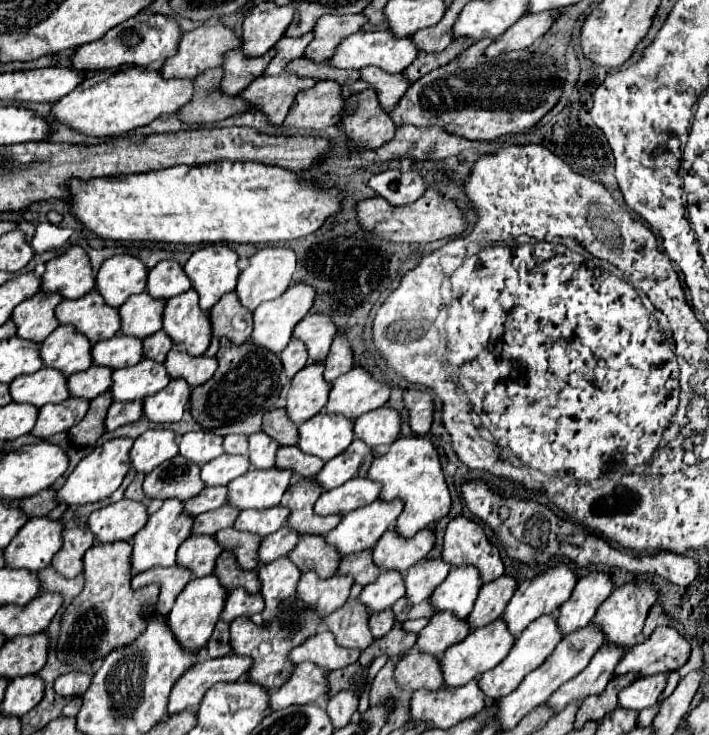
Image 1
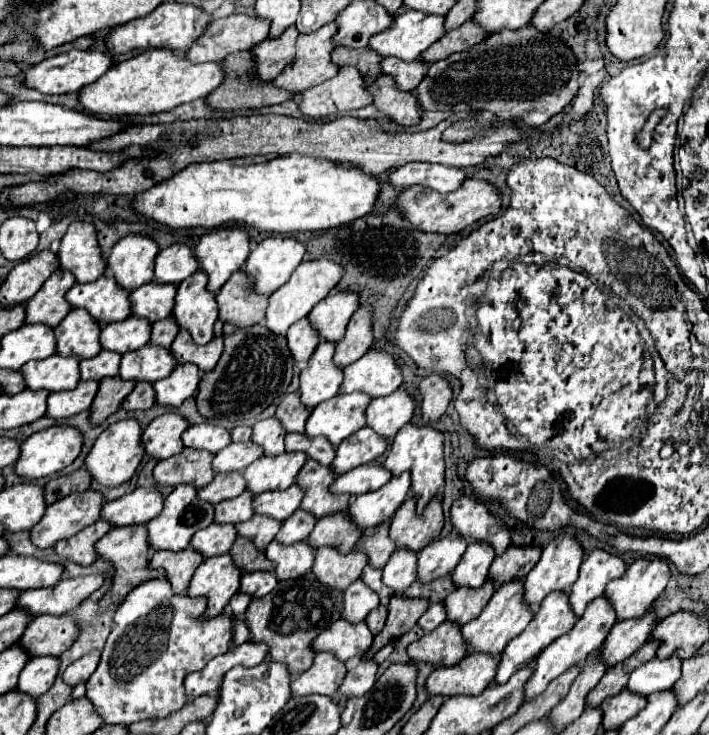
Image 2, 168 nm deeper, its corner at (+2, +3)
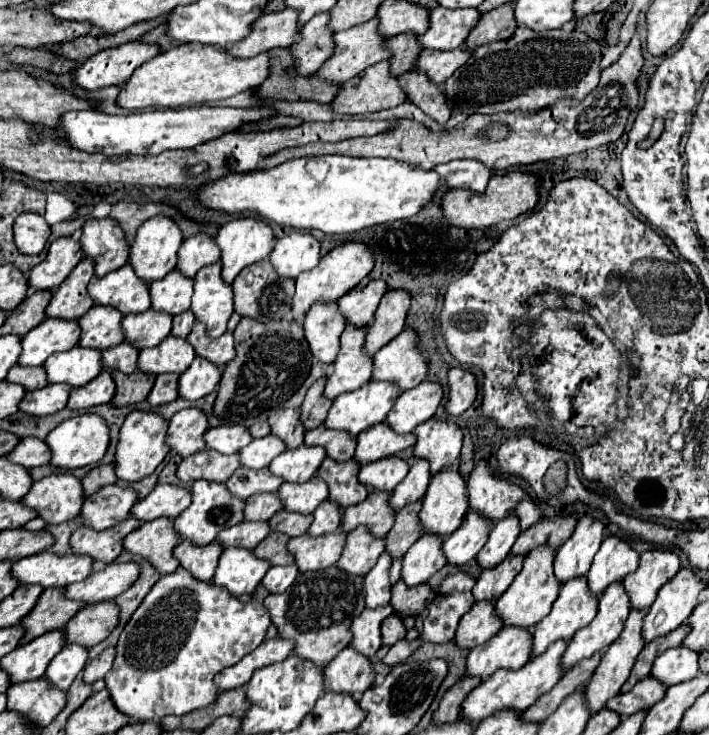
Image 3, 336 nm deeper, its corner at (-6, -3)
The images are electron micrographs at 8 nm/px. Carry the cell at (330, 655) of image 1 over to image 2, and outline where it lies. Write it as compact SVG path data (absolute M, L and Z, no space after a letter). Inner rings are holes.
M346 619L334 621L326 631L314 639L314 651L332 651L340 661L348 661L354 655L364 655L372 645L374 635L366 627L366 621L350 623Z

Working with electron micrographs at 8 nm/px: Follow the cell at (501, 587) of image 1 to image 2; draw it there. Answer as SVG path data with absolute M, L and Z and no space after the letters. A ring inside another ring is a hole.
M510 545L502 555L496 555L490 565L490 577L500 585L510 579L524 579L528 571L538 563L542 545Z

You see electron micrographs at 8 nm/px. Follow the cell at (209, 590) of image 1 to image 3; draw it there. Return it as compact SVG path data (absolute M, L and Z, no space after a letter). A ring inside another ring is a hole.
M230 547L222 551L212 583L226 587L232 597L240 597L244 593L254 593L268 569L270 563L256 559L252 551Z

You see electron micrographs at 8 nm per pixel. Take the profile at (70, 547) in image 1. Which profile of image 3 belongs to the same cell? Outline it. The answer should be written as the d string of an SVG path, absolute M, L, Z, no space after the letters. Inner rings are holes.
M134 517L124 519L120 525L114 525L106 531L92 531L90 527L78 527L70 537L70 551L74 555L88 555L100 563L112 563L122 551L122 539L134 531L140 523Z

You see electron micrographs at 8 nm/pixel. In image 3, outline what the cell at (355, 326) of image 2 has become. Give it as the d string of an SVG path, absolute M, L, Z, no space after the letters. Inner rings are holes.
M402 289L388 291L374 313L372 325L366 327L362 353L374 357L384 345L388 345L404 329L408 307L410 307L410 295L406 291Z

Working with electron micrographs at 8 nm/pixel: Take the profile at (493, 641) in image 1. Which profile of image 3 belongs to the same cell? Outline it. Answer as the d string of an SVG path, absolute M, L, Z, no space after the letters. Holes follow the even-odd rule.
M534 549L528 553L522 571L516 575L516 579L504 591L504 595L496 601L496 615L500 617L504 627L532 629L536 623L540 623L540 619L544 619L550 613L550 607L558 597L558 585L560 585L552 573L554 553L556 551L552 549Z

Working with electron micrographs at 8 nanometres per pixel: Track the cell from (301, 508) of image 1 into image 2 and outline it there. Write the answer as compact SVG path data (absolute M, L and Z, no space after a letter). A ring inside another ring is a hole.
M308 459L296 479L298 479L296 483L306 489L306 495L300 507L310 511L318 519L348 509L350 495L330 493L330 485L336 479L336 473L332 473L332 467L326 467L316 463L314 459Z

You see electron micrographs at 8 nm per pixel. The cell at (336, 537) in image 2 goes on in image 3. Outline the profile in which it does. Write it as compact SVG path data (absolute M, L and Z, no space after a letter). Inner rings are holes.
M370 491L366 501L344 509L340 531L350 533L352 529L366 525L374 537L384 537L394 525L394 511L388 507L388 495L390 493Z

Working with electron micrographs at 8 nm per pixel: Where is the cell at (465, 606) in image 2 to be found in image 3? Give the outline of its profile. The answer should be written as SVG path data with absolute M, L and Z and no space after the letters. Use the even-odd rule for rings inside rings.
M506 557L496 569L486 569L472 589L474 599L476 601L498 599L504 593L504 589L508 589L508 585L514 581L514 577L520 573L522 561L524 557Z

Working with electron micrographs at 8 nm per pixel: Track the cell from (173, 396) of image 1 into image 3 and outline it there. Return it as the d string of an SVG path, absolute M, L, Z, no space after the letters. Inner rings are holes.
M196 357L192 365L178 379L178 395L186 401L198 401L200 397L212 393L220 381L220 367L210 361Z

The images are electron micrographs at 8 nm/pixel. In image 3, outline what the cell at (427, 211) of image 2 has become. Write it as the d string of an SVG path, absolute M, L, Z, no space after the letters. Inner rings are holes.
M510 173L510 175L494 175L484 193L472 193L464 189L450 189L442 197L442 215L450 225L464 229L486 229L506 219L516 219L518 215L534 209L538 203L538 179L530 173Z

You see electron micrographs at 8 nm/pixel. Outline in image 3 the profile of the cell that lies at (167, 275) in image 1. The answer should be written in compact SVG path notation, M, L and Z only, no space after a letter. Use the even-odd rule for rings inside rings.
M198 233L196 237L190 237L182 243L182 247L178 251L176 271L180 271L188 279L194 279L194 275L202 267L212 265L218 259L220 259L220 249L216 247L214 239L204 233Z

